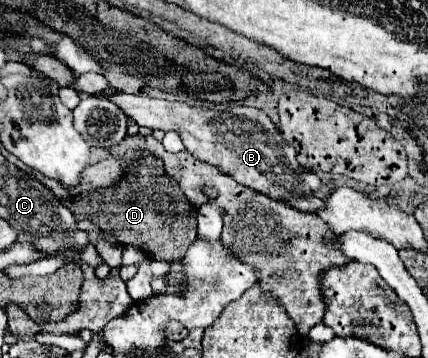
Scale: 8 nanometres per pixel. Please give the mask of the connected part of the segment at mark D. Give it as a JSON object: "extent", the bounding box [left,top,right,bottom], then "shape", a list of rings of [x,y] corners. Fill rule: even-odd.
{"extent":[64,136,196,262],"shape":[[[126,136],[124,142],[110,148],[110,154],[128,160],[126,174],[110,188],[64,200],[66,206],[74,212],[78,222],[94,222],[102,232],[110,232],[120,244],[134,244],[152,260],[180,262],[184,250],[196,240],[196,208],[186,200],[176,180],[166,174],[162,160],[152,152],[146,152],[144,136]],[[136,152],[142,152],[142,158],[134,158]]]}

